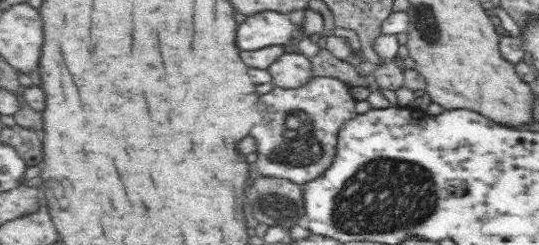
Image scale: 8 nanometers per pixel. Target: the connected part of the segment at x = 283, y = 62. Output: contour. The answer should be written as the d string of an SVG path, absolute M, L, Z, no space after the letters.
M284 53L270 65L274 86L284 89L301 88L314 76L311 61L300 53Z

